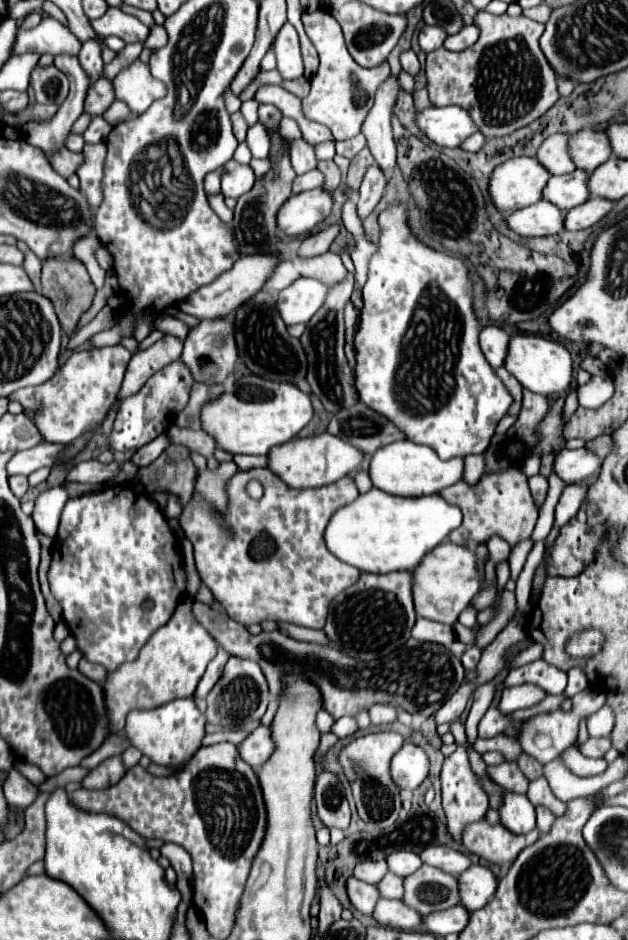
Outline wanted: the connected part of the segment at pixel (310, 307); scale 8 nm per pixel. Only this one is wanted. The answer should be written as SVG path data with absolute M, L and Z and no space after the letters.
M296 279L290 287L286 287L278 299L276 307L286 325L294 323L308 323L312 315L322 307L326 299L326 285L318 283L316 279Z

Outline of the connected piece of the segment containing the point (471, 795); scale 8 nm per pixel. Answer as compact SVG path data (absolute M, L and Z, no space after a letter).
M458 745L458 749L444 759L444 767L442 767L442 805L444 805L444 813L446 813L446 825L448 825L448 833L452 835L454 841L462 841L462 833L466 829L468 823L476 823L480 819L484 819L486 811L490 809L488 805L488 795L484 793L484 789L480 787L476 775L472 773L470 765L468 765L468 753L464 745Z

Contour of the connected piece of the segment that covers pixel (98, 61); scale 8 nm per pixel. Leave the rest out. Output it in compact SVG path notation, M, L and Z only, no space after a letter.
M90 39L86 43L82 43L82 49L78 53L78 61L82 65L82 69L86 71L88 79L90 79L90 85L94 85L100 75L102 75L102 57L100 57L100 41L96 39Z

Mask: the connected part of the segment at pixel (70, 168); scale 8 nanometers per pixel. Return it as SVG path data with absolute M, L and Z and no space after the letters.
M62 147L60 151L56 151L50 159L50 165L54 167L56 173L60 173L64 179L68 179L70 175L74 175L78 171L78 167L84 163L84 153L72 153L66 147Z

